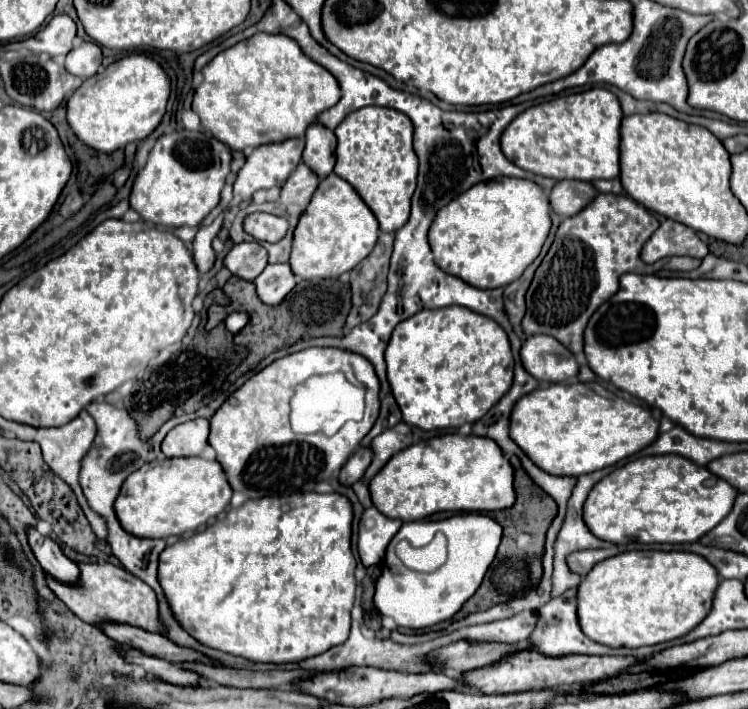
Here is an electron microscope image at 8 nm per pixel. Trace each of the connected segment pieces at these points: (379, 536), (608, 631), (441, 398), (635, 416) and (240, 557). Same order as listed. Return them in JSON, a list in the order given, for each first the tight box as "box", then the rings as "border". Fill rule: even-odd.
[{"box":[358,507,402,567],"border":[[[374,507],[364,509],[358,525],[358,553],[364,567],[376,565],[384,559],[386,547],[400,527],[402,521],[388,519]]]},{"box":[578,551,718,647],"border":[[[626,551],[620,553],[616,557],[610,557],[606,561],[600,561],[598,565],[592,567],[592,571],[580,581],[578,585],[578,623],[582,625],[582,633],[586,633],[586,637],[590,637],[592,641],[598,641],[600,645],[610,645],[610,647],[642,647],[642,645],[658,645],[658,643],[666,643],[672,639],[678,639],[682,635],[686,635],[690,629],[694,629],[710,611],[712,605],[712,597],[714,597],[714,589],[718,587],[718,573],[716,569],[700,555],[694,553],[666,553],[666,551]]]},{"box":[386,307,512,431],"border":[[[464,307],[420,311],[402,321],[386,347],[386,375],[404,423],[432,431],[474,423],[512,385],[512,353],[496,321]]]},{"box":[510,381,658,475],"border":[[[592,381],[576,385],[550,385],[546,389],[534,389],[532,393],[520,397],[510,415],[510,437],[512,441],[532,459],[536,467],[550,475],[586,475],[618,463],[624,457],[644,449],[658,435],[658,421],[652,419],[650,411],[616,397],[612,391],[604,389],[600,383]]]},{"box":[158,493,356,663],"border":[[[300,493],[288,497],[264,497],[264,499],[250,499],[238,509],[230,509],[224,519],[218,519],[214,525],[206,527],[204,531],[192,535],[190,539],[180,539],[174,545],[166,547],[160,557],[158,565],[158,581],[164,589],[168,605],[176,617],[176,621],[202,645],[220,649],[230,655],[238,655],[258,663],[290,663],[302,661],[312,655],[320,655],[330,647],[344,643],[350,633],[350,611],[354,605],[356,595],[356,581],[354,569],[356,561],[352,555],[352,505],[344,495],[338,493]]]}]

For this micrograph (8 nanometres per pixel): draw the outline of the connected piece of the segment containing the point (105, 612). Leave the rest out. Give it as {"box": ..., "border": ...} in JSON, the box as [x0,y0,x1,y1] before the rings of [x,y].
{"box":[46,563,164,633],"border":[[[78,563],[78,569],[80,569],[78,585],[58,585],[58,581],[48,577],[48,573],[46,583],[54,591],[54,595],[82,621],[90,625],[100,621],[116,621],[116,623],[130,623],[152,633],[164,631],[158,621],[156,595],[144,581],[112,563]]]}

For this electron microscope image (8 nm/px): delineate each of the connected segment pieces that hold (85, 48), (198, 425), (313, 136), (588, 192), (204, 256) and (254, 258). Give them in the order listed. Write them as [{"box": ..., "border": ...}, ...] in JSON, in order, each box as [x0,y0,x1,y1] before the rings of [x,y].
[{"box":[66,43,102,79],"border":[[[80,43],[66,55],[66,71],[74,73],[80,79],[88,79],[96,75],[98,67],[102,63],[102,53],[100,47],[94,43]]]},{"box":[162,419,210,457],"border":[[[192,419],[176,425],[162,441],[162,453],[166,457],[194,457],[200,455],[208,443],[210,423],[208,419]]]},{"box":[304,123,336,179],"border":[[[312,123],[306,129],[306,149],[304,149],[304,163],[320,177],[324,179],[326,175],[332,173],[336,165],[336,135],[332,129]]]},{"box":[550,181,596,219],"border":[[[558,181],[550,191],[550,207],[564,219],[582,211],[594,195],[596,189],[586,181]]]},{"box":[192,223,220,273],"border":[[[212,223],[212,225],[204,225],[198,229],[194,241],[192,241],[192,255],[196,261],[196,267],[200,273],[206,273],[212,265],[214,265],[214,251],[212,251],[212,239],[218,235],[220,231],[220,223]]]},{"box":[224,241,268,281],"border":[[[256,241],[238,243],[224,257],[224,267],[244,281],[254,281],[254,277],[258,277],[258,273],[262,273],[266,265],[268,265],[266,249]]]}]

